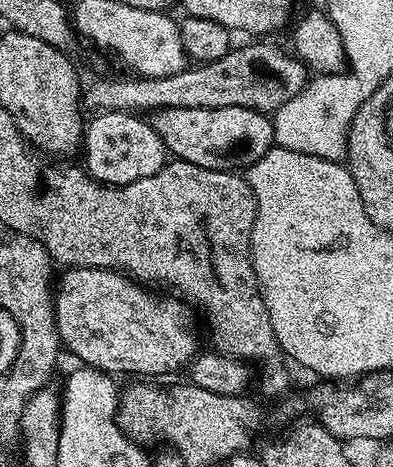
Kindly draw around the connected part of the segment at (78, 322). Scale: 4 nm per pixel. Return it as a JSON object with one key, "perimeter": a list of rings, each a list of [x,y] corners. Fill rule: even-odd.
{"perimeter":[[[67,268],[53,288],[55,325],[59,342],[79,359],[80,365],[96,368],[99,372],[132,372],[135,378],[163,378],[178,368],[186,369],[200,351],[195,337],[197,316],[190,304],[171,296],[154,296],[146,292],[142,283],[114,268]]]}

